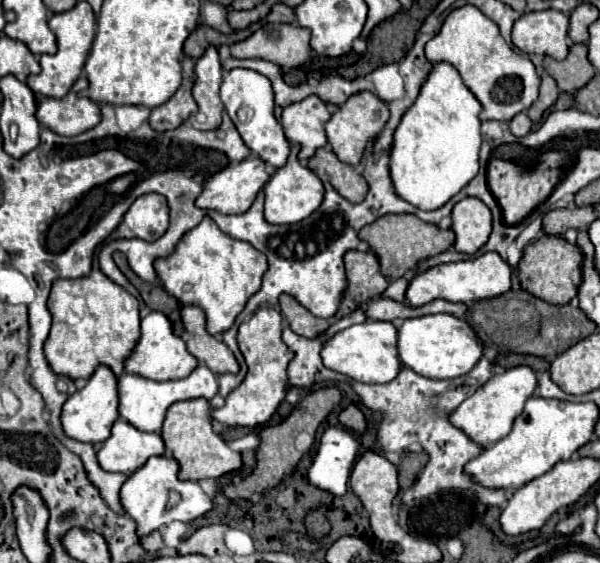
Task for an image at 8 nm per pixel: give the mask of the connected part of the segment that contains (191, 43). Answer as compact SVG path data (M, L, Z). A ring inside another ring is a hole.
M198 26L184 42L184 52L190 56L190 58L200 58L208 46L220 46L220 34L214 32L212 28L208 26Z

